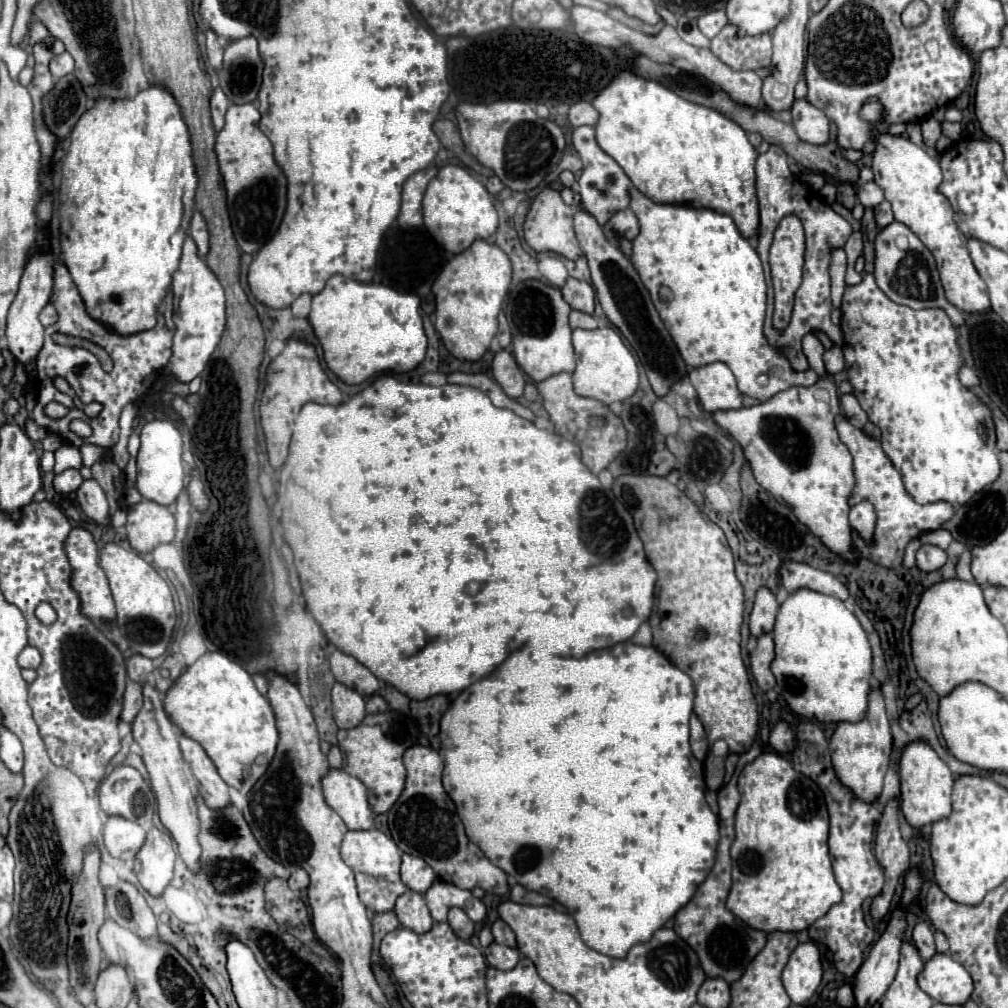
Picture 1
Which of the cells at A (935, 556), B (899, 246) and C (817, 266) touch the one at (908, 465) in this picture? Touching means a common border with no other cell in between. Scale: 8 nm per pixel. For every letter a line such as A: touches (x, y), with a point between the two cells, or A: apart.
A: apart
B: touches (908, 305)
C: touches (842, 335)

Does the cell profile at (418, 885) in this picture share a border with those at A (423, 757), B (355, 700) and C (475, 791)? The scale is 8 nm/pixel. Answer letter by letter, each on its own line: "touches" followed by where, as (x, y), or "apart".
A: touches (424, 861)
B: apart
C: apart

